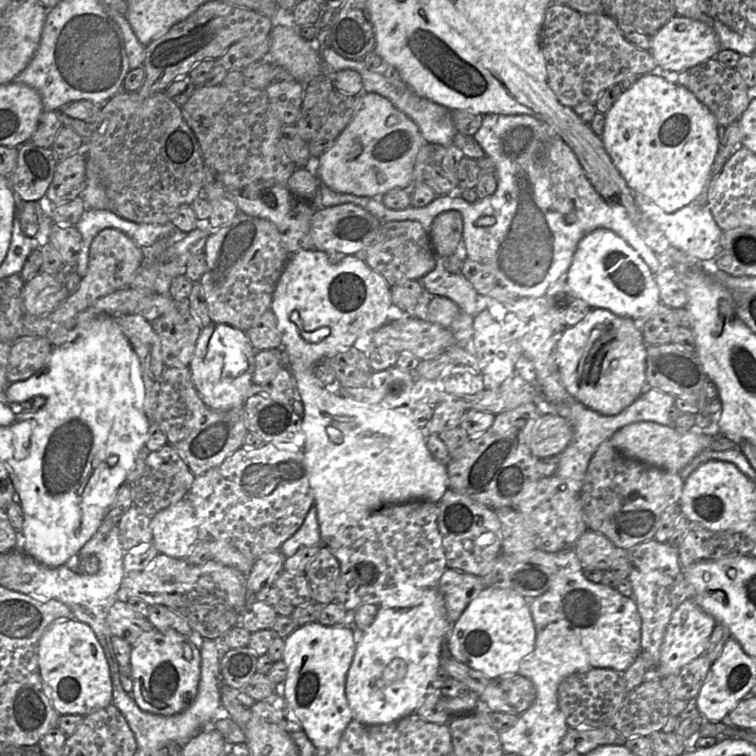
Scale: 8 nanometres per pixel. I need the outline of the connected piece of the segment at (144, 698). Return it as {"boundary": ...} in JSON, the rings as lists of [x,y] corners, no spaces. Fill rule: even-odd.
{"boundary":[[[152,628],[131,645],[131,696],[141,710],[163,716],[182,712],[194,701],[200,680],[200,651],[189,639],[174,629]]]}

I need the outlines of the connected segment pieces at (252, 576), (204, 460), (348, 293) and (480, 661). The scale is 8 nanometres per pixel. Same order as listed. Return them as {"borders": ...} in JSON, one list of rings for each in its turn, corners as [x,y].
{"borders":[[[[280,549],[270,550],[261,554],[253,564],[251,572],[246,576],[247,601],[264,586],[273,585],[279,573],[283,570],[285,560]]],[[[189,367],[165,369],[154,422],[166,434],[169,446],[179,454],[195,477],[219,467],[235,451],[242,448],[248,433],[244,407],[228,411],[208,407],[194,386]]],[[[313,249],[299,250],[298,252],[290,255],[273,294],[270,311],[273,312],[277,319],[277,326],[282,339],[282,350],[287,356],[287,368],[290,369],[295,378],[299,397],[305,407],[305,415],[302,418],[302,429],[305,433],[305,444],[302,450],[304,452],[305,462],[307,465],[309,485],[311,495],[314,500],[314,506],[316,508],[321,540],[326,544],[328,540],[340,530],[340,528],[345,528],[357,523],[375,509],[385,505],[398,504],[412,500],[423,500],[437,503],[448,489],[446,465],[431,455],[426,447],[422,430],[413,420],[409,419],[403,413],[398,412],[396,409],[383,405],[383,402],[377,405],[358,403],[351,399],[343,398],[337,393],[331,393],[326,390],[325,386],[319,381],[315,374],[315,368],[321,360],[348,351],[353,347],[354,343],[360,336],[367,333],[373,333],[374,330],[387,324],[389,322],[389,310],[392,305],[390,286],[381,275],[373,271],[366,264],[362,257],[345,256],[334,261],[329,254]]],[[[484,587],[458,619],[454,623],[449,622],[447,646],[453,658],[494,679],[505,673],[518,673],[522,659],[534,650],[535,641],[536,630],[529,600],[513,589]]]]}

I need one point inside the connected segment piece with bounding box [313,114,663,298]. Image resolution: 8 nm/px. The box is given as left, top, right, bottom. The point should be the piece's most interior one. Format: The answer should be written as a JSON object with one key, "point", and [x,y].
{"point":[527,232]}

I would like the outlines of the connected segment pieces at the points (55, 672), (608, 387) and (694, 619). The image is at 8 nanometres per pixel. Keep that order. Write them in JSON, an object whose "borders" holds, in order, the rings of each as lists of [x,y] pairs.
{"borders":[[[[59,618],[38,642],[38,667],[48,698],[59,715],[82,717],[112,703],[109,666],[101,644],[91,627],[75,618]]],[[[590,308],[587,315],[572,326],[557,332],[556,364],[565,389],[586,407],[604,414],[619,412],[643,391],[645,385],[645,346],[642,332],[633,319],[620,317],[609,310]]],[[[685,599],[673,612],[660,648],[660,660],[655,673],[660,679],[677,676],[681,669],[705,654],[717,621],[694,600]]]]}

